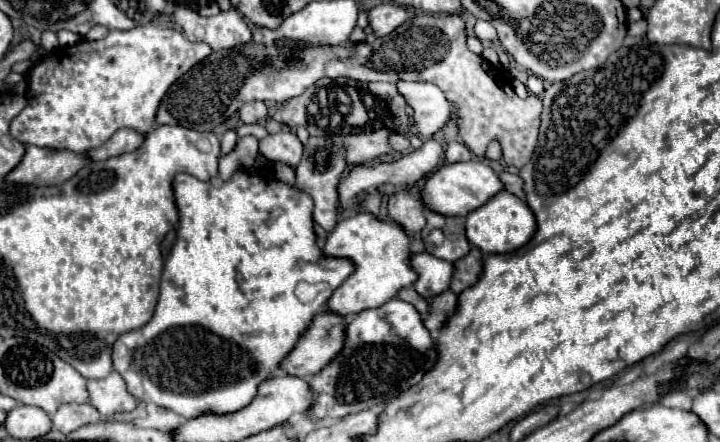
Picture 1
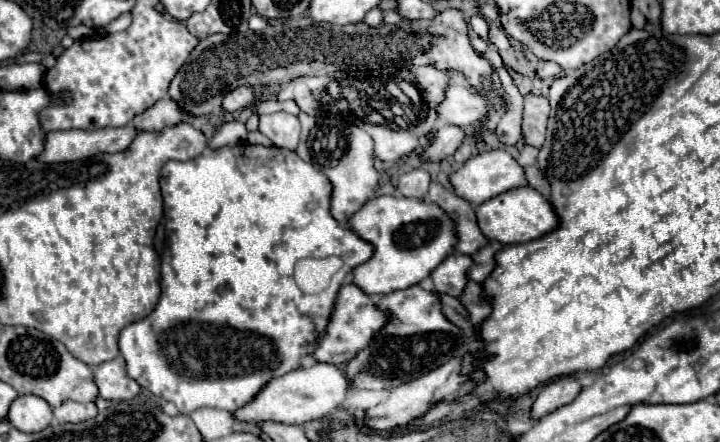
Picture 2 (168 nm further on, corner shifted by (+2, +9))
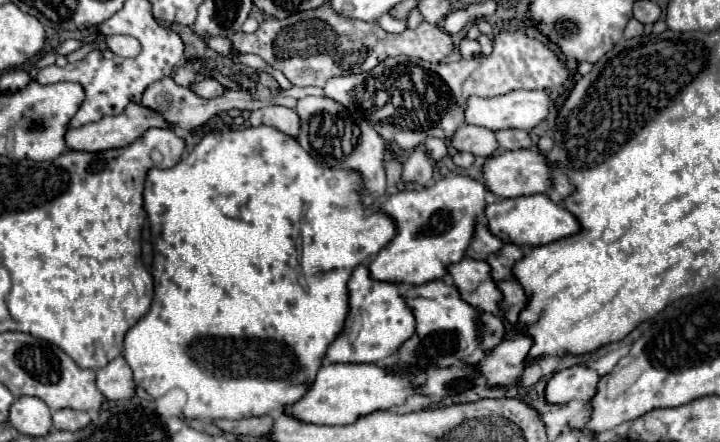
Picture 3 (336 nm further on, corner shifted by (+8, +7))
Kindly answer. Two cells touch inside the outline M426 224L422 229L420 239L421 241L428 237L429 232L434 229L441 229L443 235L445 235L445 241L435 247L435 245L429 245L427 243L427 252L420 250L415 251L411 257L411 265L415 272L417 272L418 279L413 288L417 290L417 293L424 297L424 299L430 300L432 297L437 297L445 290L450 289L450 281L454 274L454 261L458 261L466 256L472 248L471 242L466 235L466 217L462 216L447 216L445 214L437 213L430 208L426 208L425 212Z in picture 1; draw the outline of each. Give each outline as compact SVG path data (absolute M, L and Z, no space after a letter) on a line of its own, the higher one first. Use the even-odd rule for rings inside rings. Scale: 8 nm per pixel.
M428 207L424 214L426 224L420 235L421 241L426 239L429 232L434 229L441 229L445 235L445 241L439 247L427 243L427 252L434 257L450 262L458 261L469 253L472 244L466 235L466 217L447 216Z
M417 250L412 255L410 263L418 275L418 279L412 287L424 299L430 300L450 289L454 262L444 261L423 250L420 250L419 253Z

